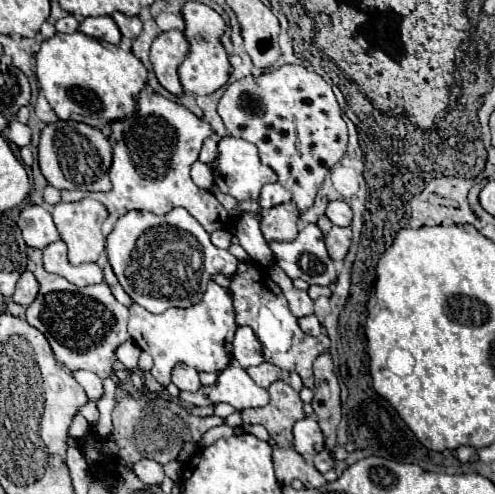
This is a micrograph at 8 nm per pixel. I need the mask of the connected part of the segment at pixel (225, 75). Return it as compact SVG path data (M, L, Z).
M187 2L183 6L183 20L187 24L185 28L185 36L189 40L189 54L183 60L183 64L179 66L179 80L185 92L191 94L213 94L215 90L219 90L221 86L227 84L229 80L229 60L227 60L227 52L223 48L223 44L219 42L219 36L225 32L225 22L223 18L211 10L209 6L201 4L201 2Z

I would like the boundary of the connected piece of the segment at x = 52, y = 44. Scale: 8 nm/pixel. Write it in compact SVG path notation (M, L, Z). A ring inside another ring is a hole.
M83 32L55 34L43 40L41 50L35 54L35 74L59 120L75 120L89 126L97 126L97 120L129 118L135 112L139 92L147 84L147 70L137 56Z

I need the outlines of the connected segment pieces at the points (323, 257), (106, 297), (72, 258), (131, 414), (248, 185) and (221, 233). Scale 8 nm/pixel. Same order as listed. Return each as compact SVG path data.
M305 224L293 242L271 242L271 250L291 280L303 278L309 284L329 286L337 278L317 224Z
M33 266L33 274L39 282L39 294L37 294L35 302L27 308L27 322L45 334L59 364L63 364L71 370L91 370L99 378L107 378L111 374L111 364L115 362L115 348L131 338L127 332L129 308L115 300L115 296L111 294L111 288L107 284L77 288L77 286L69 284L65 278L45 272L43 266Z
M83 198L79 202L59 202L53 208L53 220L59 228L61 240L69 246L69 262L73 264L83 264L83 262L97 262L99 254L105 248L105 238L101 234L101 224L109 216L107 208L93 200L93 198Z
M127 396L127 398L121 398L113 410L113 440L119 446L119 458L127 466L133 466L141 458L151 458L159 464L167 464L171 460L177 460L177 454L183 442L197 444L209 428L219 426L219 424L223 424L219 416L195 418L185 408L163 398Z
M225 136L219 142L219 160L217 166L213 170L213 178L215 184L219 186L221 192L235 196L239 202L241 200L251 200L251 198L259 198L261 188L269 182L277 182L277 174L273 174L273 170L269 170L269 166L261 164L261 160L257 158L257 148L241 138L233 138L233 136Z
M215 230L213 234L210 234L211 242L216 247L229 247L232 237L233 234L229 230Z

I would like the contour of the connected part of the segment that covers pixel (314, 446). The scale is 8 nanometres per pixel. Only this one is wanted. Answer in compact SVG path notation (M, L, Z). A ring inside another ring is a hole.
M303 418L295 424L293 428L293 434L295 434L295 442L293 442L293 448L299 452L299 454L317 454L319 450L325 448L325 438L323 438L323 432L317 424L315 418Z

